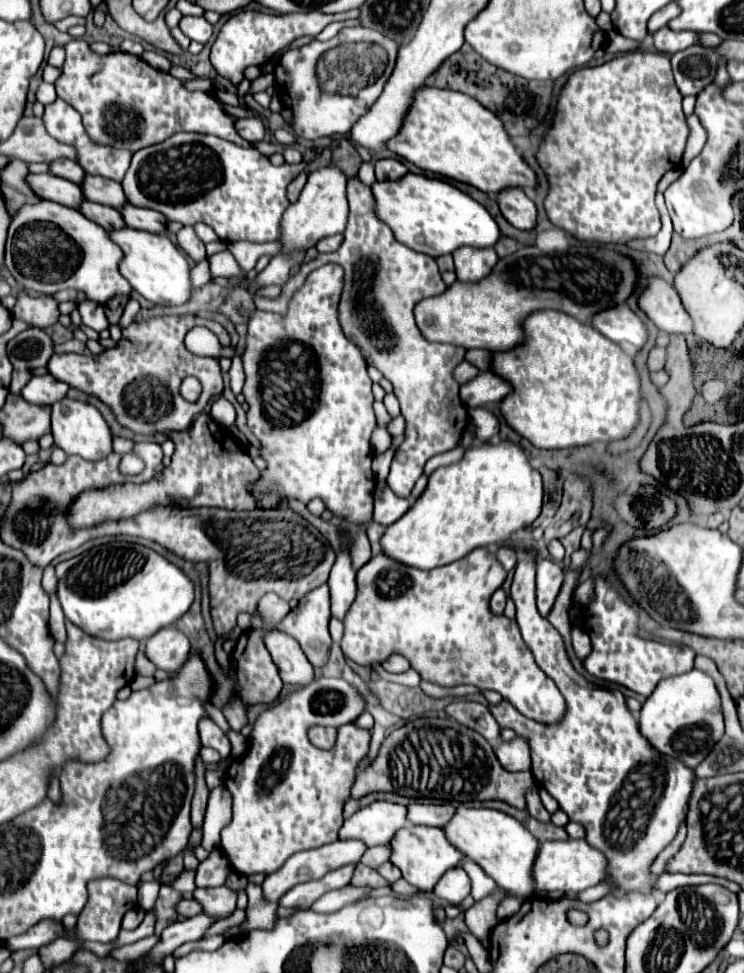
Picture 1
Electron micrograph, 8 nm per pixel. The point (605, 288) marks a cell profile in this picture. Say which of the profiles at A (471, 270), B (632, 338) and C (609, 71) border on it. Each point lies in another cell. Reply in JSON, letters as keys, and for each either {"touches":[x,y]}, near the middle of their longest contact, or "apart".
{"A":{"touches":[480,280]},"B":{"touches":[606,310]},"C":{"touches":[593,241]}}

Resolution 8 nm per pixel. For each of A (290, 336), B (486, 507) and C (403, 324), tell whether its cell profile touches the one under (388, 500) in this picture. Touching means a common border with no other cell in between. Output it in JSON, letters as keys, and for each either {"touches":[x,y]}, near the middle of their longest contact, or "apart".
{"A":{"touches":[373,503]},"B":{"touches":[400,516]},"C":{"touches":[394,492]}}

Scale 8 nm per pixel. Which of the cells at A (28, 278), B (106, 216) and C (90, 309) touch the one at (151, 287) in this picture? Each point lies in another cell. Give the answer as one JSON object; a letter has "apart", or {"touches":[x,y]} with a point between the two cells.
{"A":{"touches":[120,260]},"B":{"touches":[118,228]},"C":"apart"}

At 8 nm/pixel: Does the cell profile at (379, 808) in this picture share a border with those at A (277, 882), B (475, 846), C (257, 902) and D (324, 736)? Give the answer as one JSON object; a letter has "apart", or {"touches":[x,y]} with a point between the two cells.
{"A":{"touches":[356,838]},"B":"apart","C":"apart","D":"apart"}

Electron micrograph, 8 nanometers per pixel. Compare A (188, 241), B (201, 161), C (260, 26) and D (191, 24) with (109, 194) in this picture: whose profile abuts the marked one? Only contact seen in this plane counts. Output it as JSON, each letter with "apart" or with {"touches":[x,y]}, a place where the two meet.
{"A":"apart","B":{"touches":[124,192]},"C":"apart","D":"apart"}

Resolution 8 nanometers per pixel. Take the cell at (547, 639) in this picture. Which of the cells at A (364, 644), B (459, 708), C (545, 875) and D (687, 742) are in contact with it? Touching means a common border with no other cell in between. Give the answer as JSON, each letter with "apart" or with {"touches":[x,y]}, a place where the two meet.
{"A":{"touches":[545,674]},"B":{"touches":[493,716]},"C":{"touches":[603,852]},"D":{"touches":[659,749]}}

